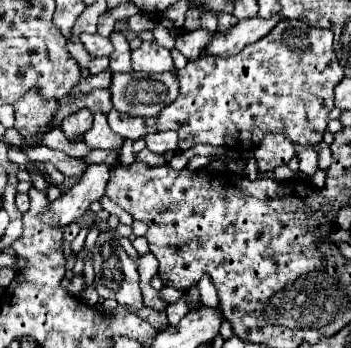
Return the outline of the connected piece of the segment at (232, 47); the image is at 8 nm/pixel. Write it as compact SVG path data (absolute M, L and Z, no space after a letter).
M260 16L240 20L236 26L232 26L226 32L214 32L210 44L204 48L202 54L208 54L208 56L234 56L244 46L254 44L256 40L266 36L276 26L278 20L280 20L280 16L272 16L270 20L264 20Z

